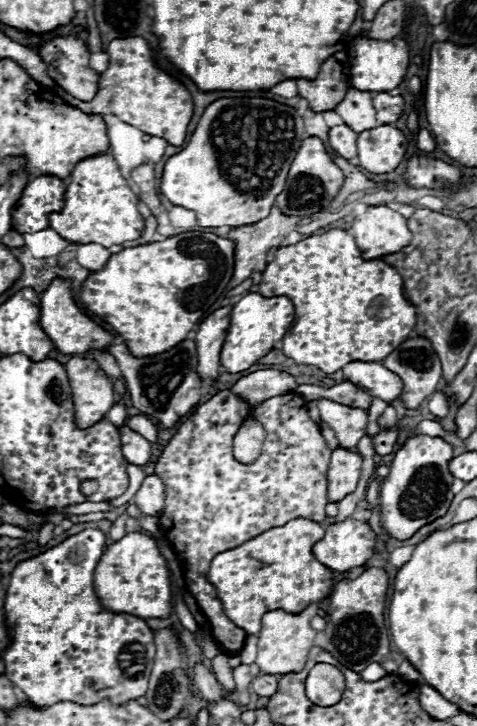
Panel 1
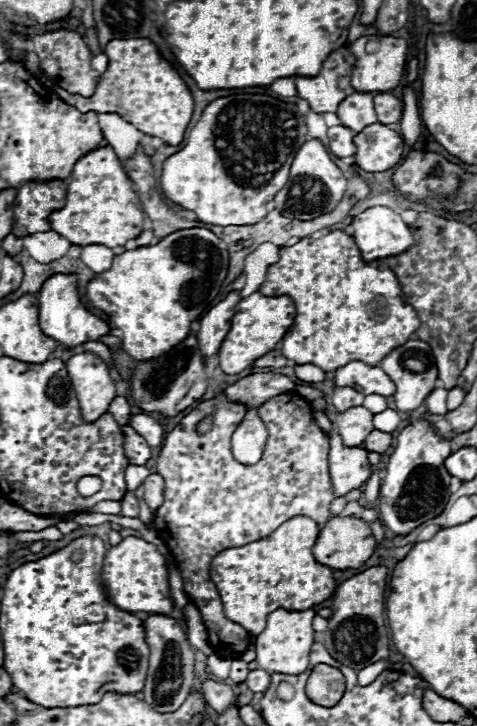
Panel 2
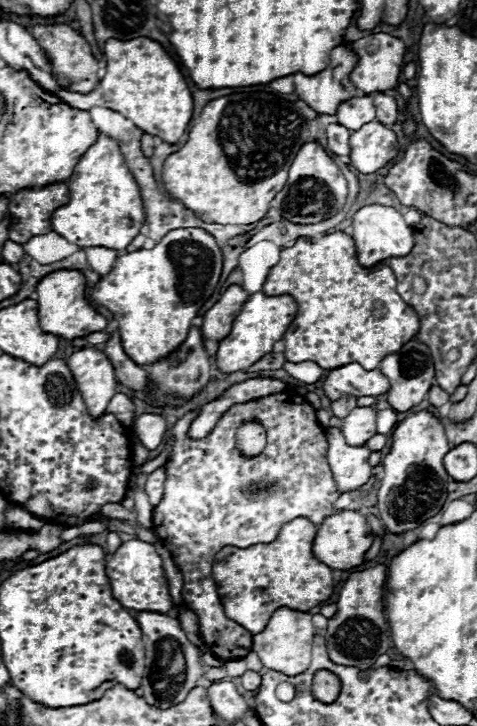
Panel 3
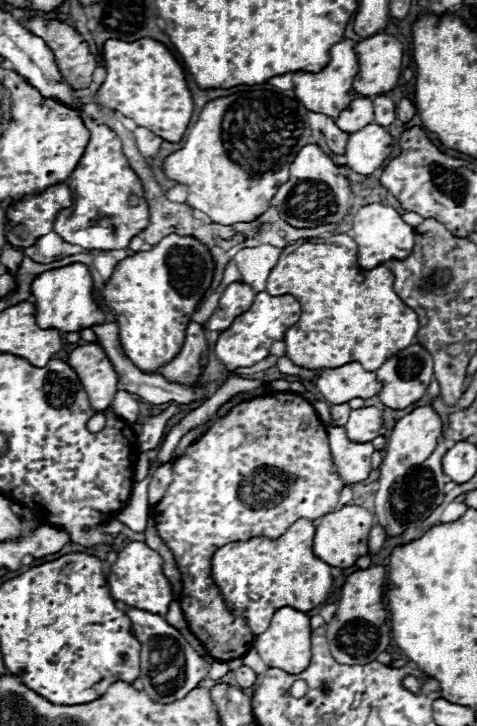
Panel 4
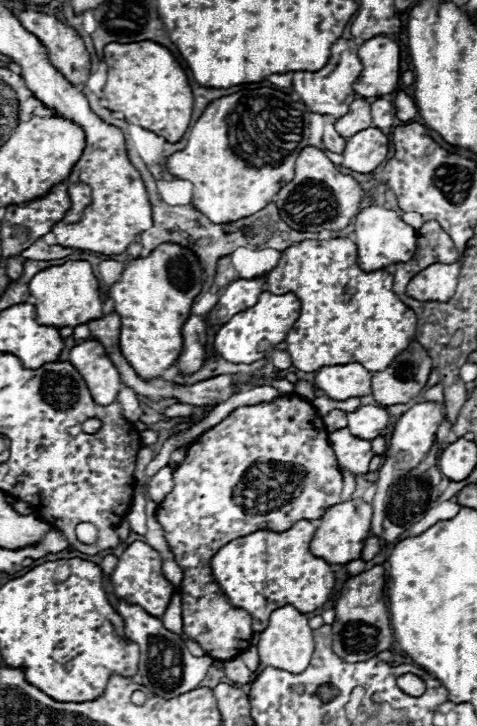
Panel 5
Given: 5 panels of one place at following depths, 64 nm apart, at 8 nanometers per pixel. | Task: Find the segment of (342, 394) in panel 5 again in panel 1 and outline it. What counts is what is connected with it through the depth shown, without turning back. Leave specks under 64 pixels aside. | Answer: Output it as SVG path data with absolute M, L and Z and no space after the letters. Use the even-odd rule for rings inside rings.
M350 362L342 368L342 372L348 382L362 386L366 394L376 396L386 404L392 404L394 400L398 400L404 388L404 382L400 380L400 376L384 368L380 362Z

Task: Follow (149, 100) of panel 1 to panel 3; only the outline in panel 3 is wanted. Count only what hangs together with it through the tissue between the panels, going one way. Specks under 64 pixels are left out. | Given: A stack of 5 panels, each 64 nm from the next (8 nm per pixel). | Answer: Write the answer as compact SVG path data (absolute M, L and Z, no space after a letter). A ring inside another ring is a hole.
M110 38L104 44L104 56L108 64L106 76L98 82L98 86L90 94L76 96L74 92L60 90L58 98L78 110L90 110L94 106L116 110L124 118L132 120L146 134L158 136L168 144L178 144L192 118L194 100L180 68L166 54L166 50L150 38L134 38L134 40Z

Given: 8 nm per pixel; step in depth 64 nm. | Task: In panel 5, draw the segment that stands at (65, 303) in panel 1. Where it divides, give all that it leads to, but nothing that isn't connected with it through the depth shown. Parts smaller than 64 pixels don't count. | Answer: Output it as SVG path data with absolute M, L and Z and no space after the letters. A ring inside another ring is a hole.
M70 260L62 266L50 266L38 272L30 280L30 296L36 306L36 322L42 326L76 328L90 320L102 318L102 296L98 292L98 280L86 260Z

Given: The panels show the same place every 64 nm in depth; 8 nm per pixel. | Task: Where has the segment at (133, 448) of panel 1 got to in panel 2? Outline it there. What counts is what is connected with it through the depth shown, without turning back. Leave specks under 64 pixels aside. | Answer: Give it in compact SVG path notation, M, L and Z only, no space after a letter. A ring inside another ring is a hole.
M122 426L124 434L124 454L134 466L144 466L150 460L150 446L148 442L136 434L130 426Z

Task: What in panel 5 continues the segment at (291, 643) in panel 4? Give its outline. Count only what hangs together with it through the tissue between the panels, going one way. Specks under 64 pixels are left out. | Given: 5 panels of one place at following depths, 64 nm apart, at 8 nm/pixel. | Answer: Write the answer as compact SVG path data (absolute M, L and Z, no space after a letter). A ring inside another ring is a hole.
M282 606L274 610L268 622L268 628L260 632L260 640L256 648L264 666L280 668L292 674L306 670L314 652L314 638L312 638L312 628L308 626L308 616L298 612L294 606Z

